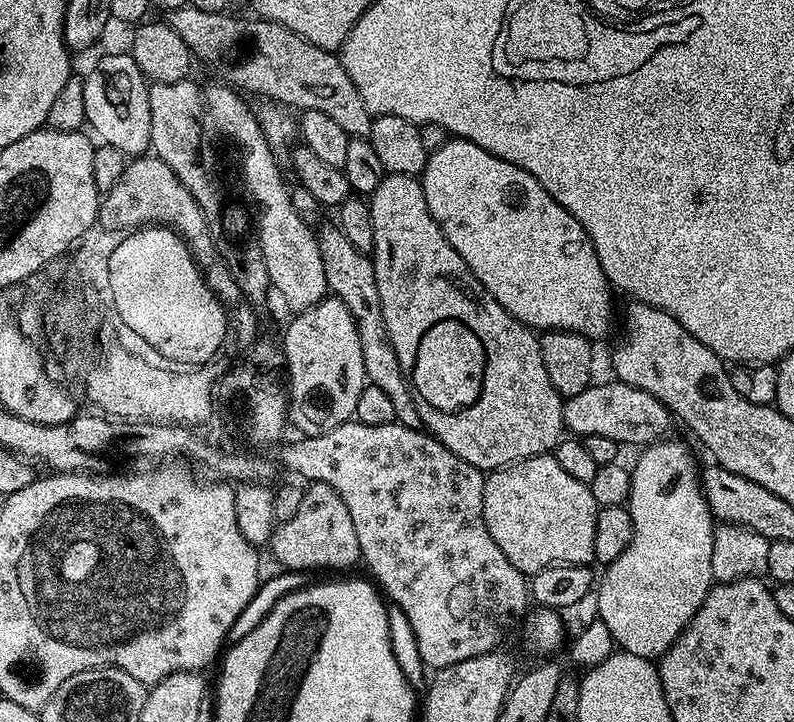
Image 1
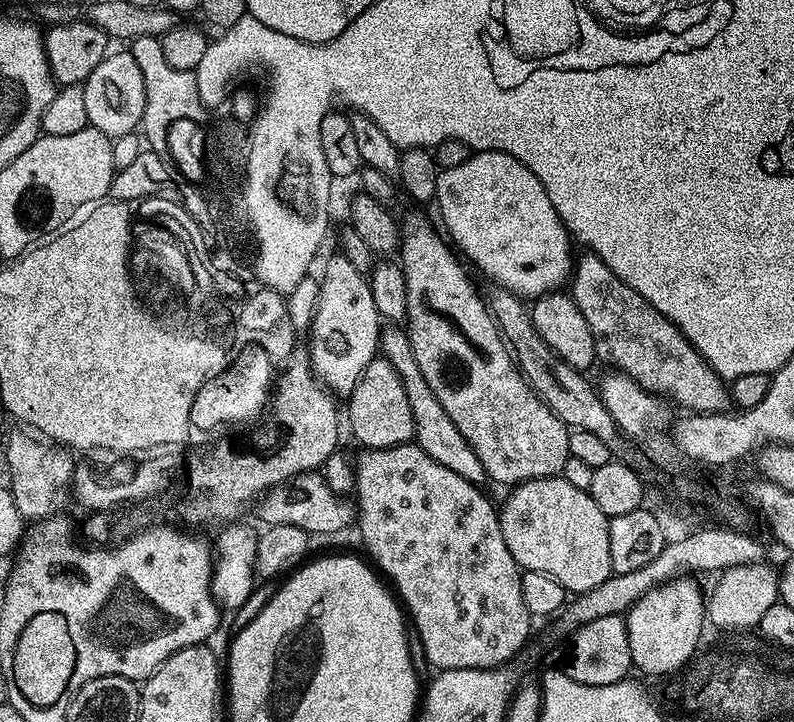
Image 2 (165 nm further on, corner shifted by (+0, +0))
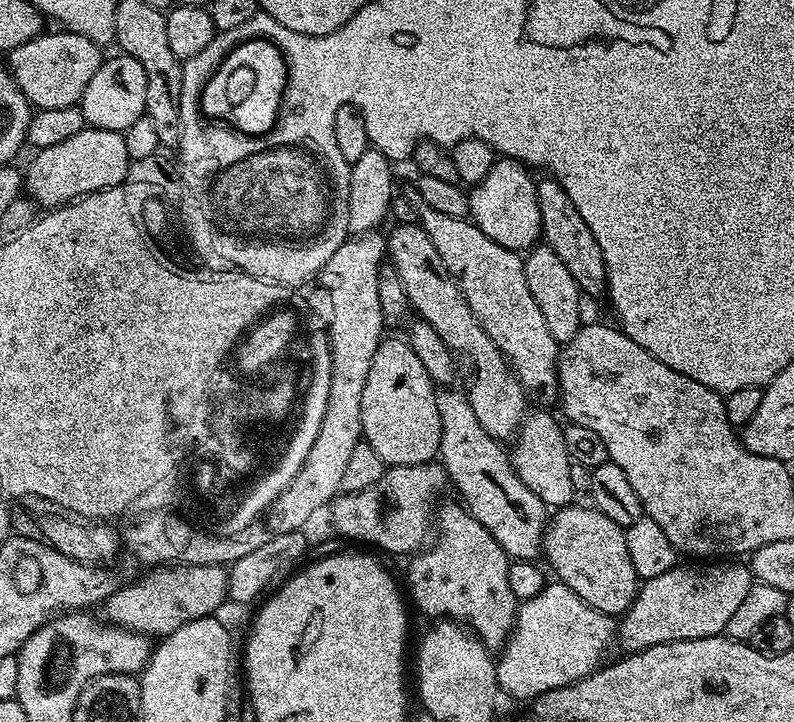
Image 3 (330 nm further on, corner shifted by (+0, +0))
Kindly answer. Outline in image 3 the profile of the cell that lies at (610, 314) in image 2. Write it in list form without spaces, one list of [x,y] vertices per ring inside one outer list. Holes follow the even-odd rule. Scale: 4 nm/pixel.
[[[550,175],[536,180],[536,193],[538,210],[542,214],[543,243],[549,244],[554,254],[558,254],[559,260],[565,264],[566,270],[570,270],[574,282],[578,282],[580,291],[585,297],[603,297],[606,292],[606,273],[602,250],[594,234],[590,234],[590,226],[586,226],[582,214],[578,214],[574,202],[570,202],[570,194],[566,194],[566,190],[562,190],[562,186]]]

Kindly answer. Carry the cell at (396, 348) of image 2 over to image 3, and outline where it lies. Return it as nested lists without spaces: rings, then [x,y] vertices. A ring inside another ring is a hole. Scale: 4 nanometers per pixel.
[[[444,386],[436,393],[438,418],[442,422],[439,463],[443,464],[451,485],[460,491],[459,499],[464,507],[475,520],[486,526],[486,530],[490,530],[490,534],[494,534],[504,552],[514,560],[535,561],[543,549],[547,505],[518,478],[505,445],[486,434],[467,395],[456,390],[455,387]]]

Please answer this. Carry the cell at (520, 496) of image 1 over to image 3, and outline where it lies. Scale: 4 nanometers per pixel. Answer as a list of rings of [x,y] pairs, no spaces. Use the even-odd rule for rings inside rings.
[[[573,502],[567,508],[558,508],[551,513],[543,534],[543,559],[548,559],[547,567],[556,571],[555,579],[569,587],[582,602],[603,615],[619,618],[631,608],[638,591],[638,577],[626,550],[624,529],[618,526],[618,522],[610,522],[610,518],[597,508],[579,508],[578,504]]]

